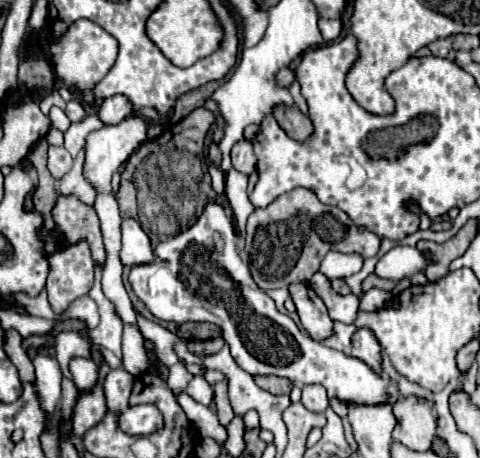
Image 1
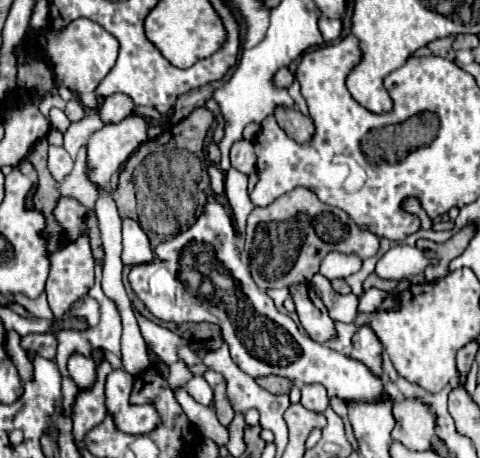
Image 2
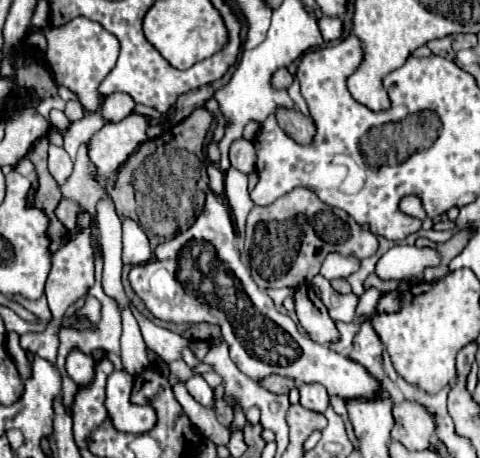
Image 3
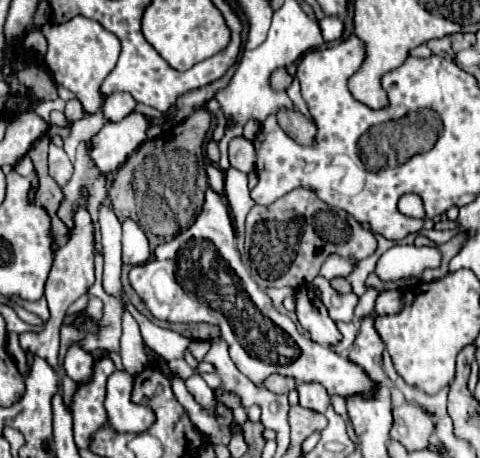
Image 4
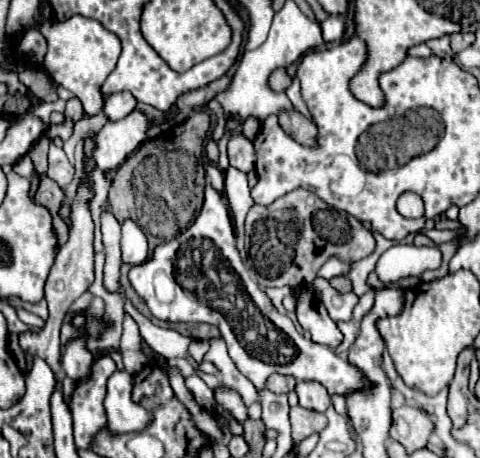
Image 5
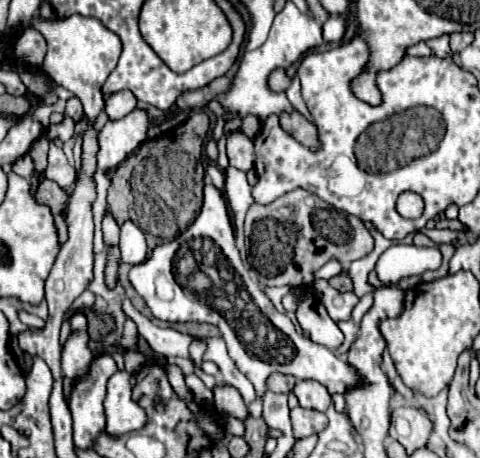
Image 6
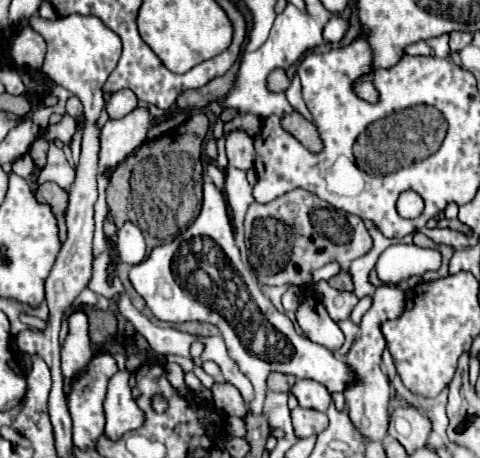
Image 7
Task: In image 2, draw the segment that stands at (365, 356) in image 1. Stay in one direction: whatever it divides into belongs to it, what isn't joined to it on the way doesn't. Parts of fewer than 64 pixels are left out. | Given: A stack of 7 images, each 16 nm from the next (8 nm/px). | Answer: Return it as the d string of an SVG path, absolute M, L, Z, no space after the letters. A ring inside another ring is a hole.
M362 326L356 332L356 336L352 340L350 358L360 360L364 366L372 368L372 372L376 372L376 376L384 376L384 372L382 372L382 344L380 344L378 336L368 326Z

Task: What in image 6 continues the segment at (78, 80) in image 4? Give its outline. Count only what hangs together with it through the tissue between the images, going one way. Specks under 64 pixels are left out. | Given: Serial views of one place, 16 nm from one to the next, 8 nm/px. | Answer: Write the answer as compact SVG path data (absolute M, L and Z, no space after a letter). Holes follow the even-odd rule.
M34 16L30 26L36 28L48 42L42 72L46 72L52 82L64 86L80 98L86 120L96 120L104 108L104 80L116 68L116 62L122 52L120 38L92 16L68 16L64 20L44 20L40 16Z

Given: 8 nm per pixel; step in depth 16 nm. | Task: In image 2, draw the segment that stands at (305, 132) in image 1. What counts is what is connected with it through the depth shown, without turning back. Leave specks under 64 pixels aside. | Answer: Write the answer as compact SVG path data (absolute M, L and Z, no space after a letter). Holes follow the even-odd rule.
M276 108L274 112L280 128L292 136L292 140L300 142L300 144L308 144L308 140L312 140L312 132L314 132L314 124L308 116L304 116L302 112L294 110L294 108Z

